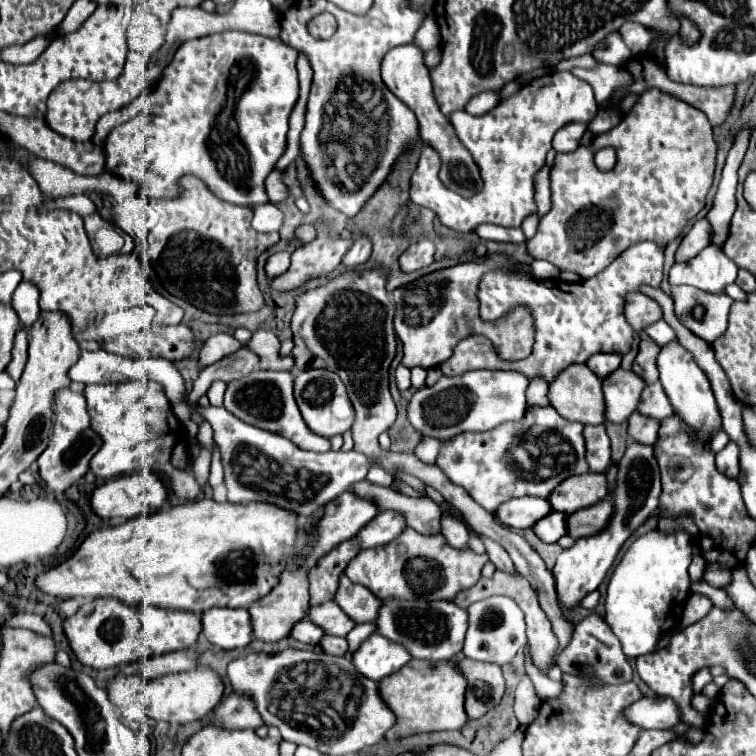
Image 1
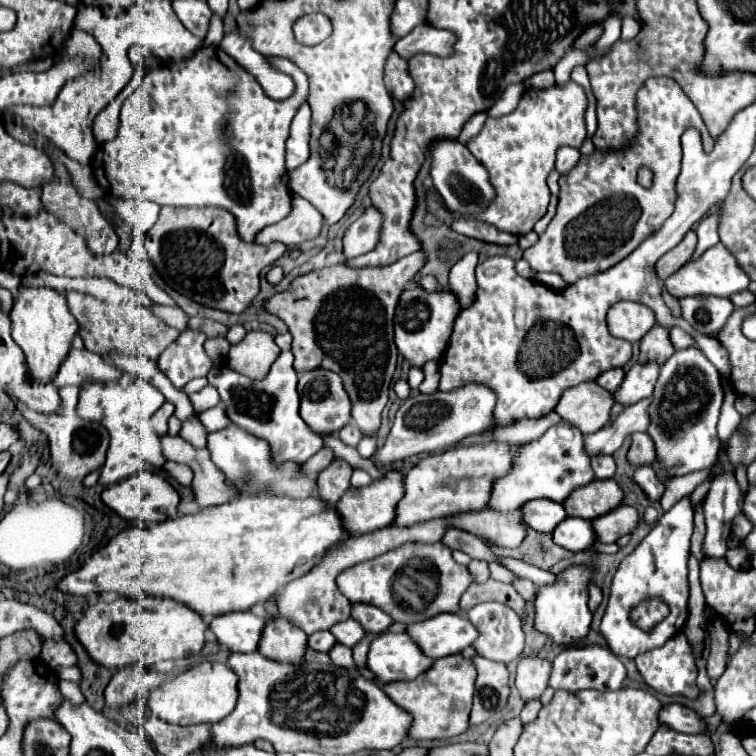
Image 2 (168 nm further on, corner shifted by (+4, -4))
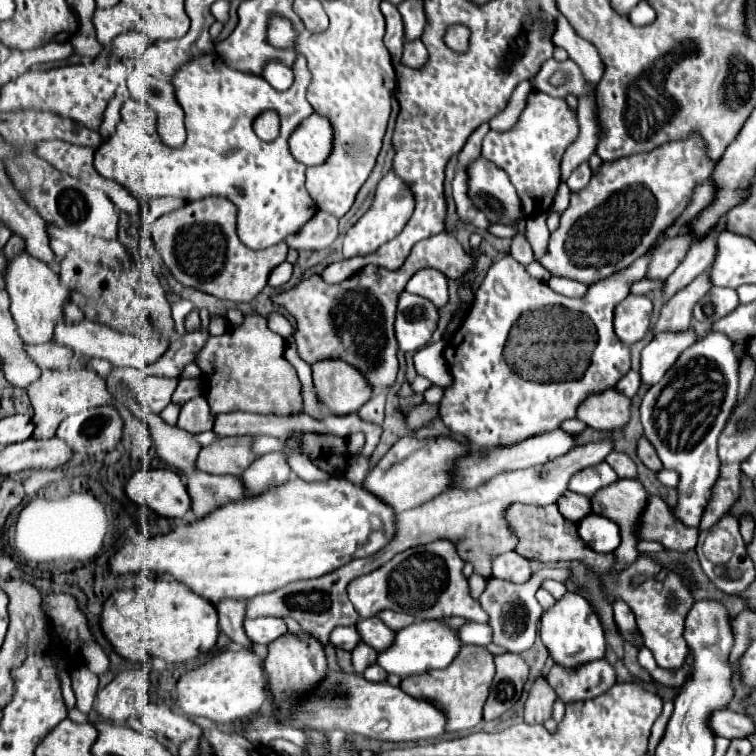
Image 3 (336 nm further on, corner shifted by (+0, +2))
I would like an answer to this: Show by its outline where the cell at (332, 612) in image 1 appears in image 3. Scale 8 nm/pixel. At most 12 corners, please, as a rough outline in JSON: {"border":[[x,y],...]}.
{"border":[[377,616],[357,622],[361,640],[383,652],[395,632]]}

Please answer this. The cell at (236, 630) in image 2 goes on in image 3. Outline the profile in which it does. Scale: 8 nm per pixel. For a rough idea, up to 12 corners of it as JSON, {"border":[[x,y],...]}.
{"border":[[281,618],[245,620],[245,632],[255,644],[267,646],[287,634]]}

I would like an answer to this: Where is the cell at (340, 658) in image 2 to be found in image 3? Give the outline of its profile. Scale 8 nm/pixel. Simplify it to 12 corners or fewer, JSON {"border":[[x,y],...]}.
{"border":[[365,642],[353,650],[353,666],[363,674],[375,664],[377,652]]}

